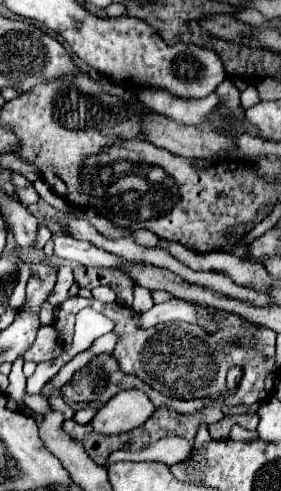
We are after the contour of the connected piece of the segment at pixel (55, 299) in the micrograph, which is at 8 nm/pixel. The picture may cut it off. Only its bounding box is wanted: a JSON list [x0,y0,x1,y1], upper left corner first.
[48,266,74,307]

